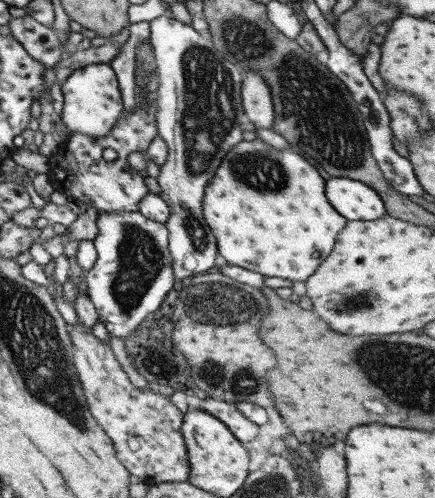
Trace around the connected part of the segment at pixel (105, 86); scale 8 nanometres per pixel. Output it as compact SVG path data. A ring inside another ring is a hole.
M90 64L74 70L61 89L64 95L61 119L69 132L81 132L94 138L110 134L123 112L118 80L110 64Z

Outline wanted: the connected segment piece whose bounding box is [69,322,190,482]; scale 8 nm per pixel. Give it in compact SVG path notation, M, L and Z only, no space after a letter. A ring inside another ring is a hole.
M78 322L69 333L73 344L73 361L82 383L84 396L93 417L112 439L117 457L121 463L139 478L154 478L154 482L184 482L189 479L190 465L187 446L181 433L183 414L172 404L170 398L150 389L137 388L124 372L120 361L109 343L98 339L89 328Z

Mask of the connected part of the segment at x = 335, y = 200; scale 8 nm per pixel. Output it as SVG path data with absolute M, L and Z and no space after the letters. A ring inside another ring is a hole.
M332 178L326 182L330 204L348 220L371 221L387 215L384 200L367 184L351 178Z

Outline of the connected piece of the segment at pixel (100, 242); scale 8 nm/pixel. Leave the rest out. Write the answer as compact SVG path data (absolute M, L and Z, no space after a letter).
M139 210L98 211L97 227L98 234L93 240L97 259L85 274L86 291L110 336L123 340L148 314L159 310L175 282L169 230L165 223L154 222Z

